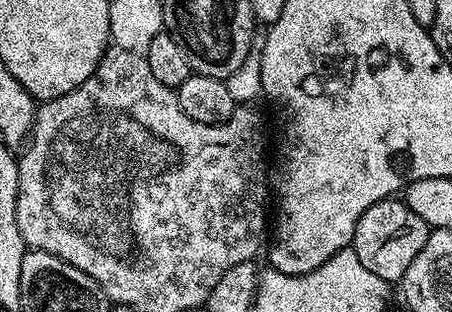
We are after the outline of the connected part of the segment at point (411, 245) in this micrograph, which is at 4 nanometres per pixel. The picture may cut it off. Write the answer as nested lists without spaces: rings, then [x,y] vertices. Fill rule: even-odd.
[[[392,197],[369,205],[369,209],[361,213],[351,247],[369,273],[377,273],[377,277],[384,279],[387,284],[395,285],[402,280],[409,265],[413,265],[413,257],[425,249],[425,241],[431,232],[432,228],[421,221],[421,217],[417,217],[417,213],[413,213],[402,198]]]

